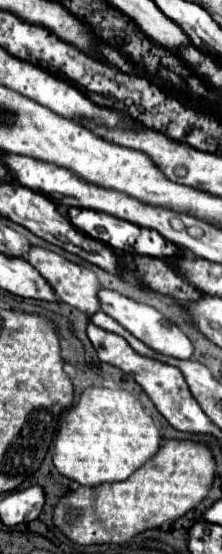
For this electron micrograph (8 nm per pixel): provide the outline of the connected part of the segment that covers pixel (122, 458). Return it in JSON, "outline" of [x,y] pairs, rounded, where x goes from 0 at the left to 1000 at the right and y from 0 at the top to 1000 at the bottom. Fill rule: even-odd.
{"outline":[[[441,697],[387,700],[360,711],[351,726],[288,742],[275,760],[243,794],[234,830],[270,856],[360,874],[432,877],[468,870],[568,866],[649,834],[667,834],[721,809],[721,773],[640,740],[640,733],[604,722],[604,715],[577,711],[568,704],[486,704],[486,700],[441,700]]]}

